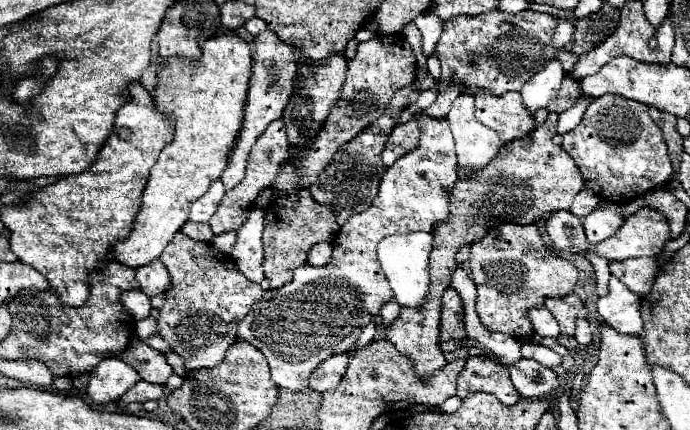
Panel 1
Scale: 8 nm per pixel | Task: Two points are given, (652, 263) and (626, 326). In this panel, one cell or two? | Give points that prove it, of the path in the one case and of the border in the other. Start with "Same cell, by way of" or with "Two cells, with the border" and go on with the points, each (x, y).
Two cells, with the border (611, 275), (616, 275), (616, 278), (618, 278), (620, 282), (623, 282), (634, 294), (637, 294), (639, 297), (641, 297)

